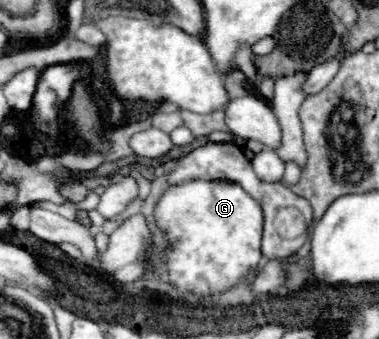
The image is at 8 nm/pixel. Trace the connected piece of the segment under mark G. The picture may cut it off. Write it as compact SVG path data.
M195 180L181 186L171 186L155 208L155 218L159 228L165 230L167 244L171 252L167 252L167 274L175 288L189 290L201 296L211 296L229 290L239 284L243 278L253 276L261 258L261 230L263 230L263 212L261 206L235 182L219 180Z

